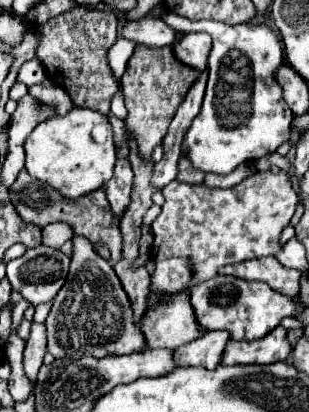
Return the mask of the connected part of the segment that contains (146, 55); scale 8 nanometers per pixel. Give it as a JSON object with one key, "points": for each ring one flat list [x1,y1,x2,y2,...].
{"points":[[136,46,132,58,128,60,128,68,122,76,122,88,124,88,124,102,128,116,124,118,124,130,126,130,126,142,134,140,138,144,138,154,148,162,152,160,152,150,162,144,168,124,182,104,184,96,188,94,192,82,198,78,198,70,190,70,188,66,180,64,174,54,170,52,172,46,166,48,148,48,148,46]]}

